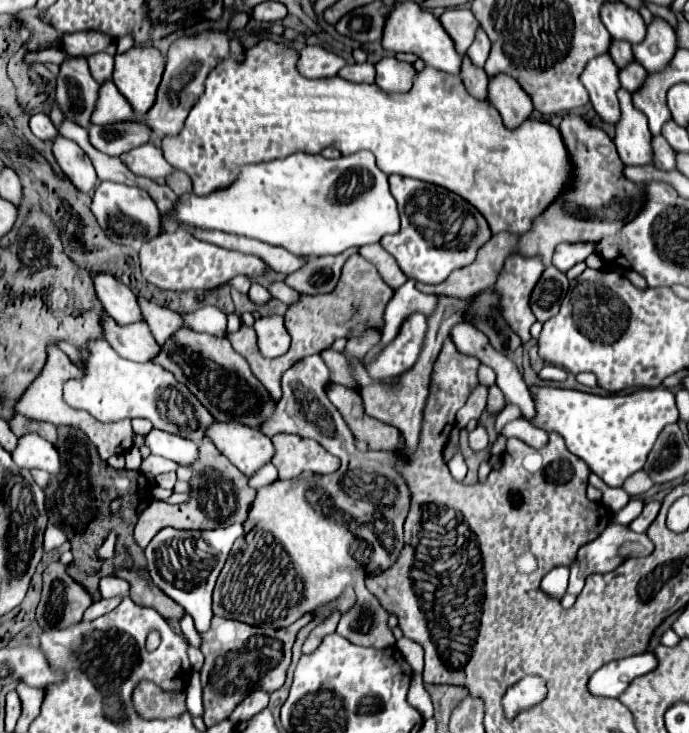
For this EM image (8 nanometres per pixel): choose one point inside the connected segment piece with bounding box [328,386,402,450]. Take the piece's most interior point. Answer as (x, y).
(379, 436)

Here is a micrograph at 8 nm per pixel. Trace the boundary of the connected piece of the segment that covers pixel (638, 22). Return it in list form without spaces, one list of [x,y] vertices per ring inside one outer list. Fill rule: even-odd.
[[[606,2],[600,16],[614,40],[626,40],[636,46],[646,36],[646,24],[642,16],[622,2]]]

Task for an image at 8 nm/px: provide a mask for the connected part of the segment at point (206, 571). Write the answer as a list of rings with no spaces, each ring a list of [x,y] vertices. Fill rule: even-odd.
[[[234,524],[220,530],[176,530],[164,528],[156,534],[156,538],[146,546],[148,572],[156,586],[164,590],[172,600],[176,600],[196,624],[200,634],[208,632],[210,622],[214,618],[212,612],[212,590],[224,562],[232,550],[236,538],[242,536],[242,524]]]

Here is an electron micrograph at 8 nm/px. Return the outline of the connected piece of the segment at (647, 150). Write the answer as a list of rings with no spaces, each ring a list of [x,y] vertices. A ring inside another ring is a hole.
[[[620,90],[622,118],[616,124],[614,144],[626,166],[650,166],[652,164],[652,134],[648,130],[646,116],[632,104],[632,94]]]

